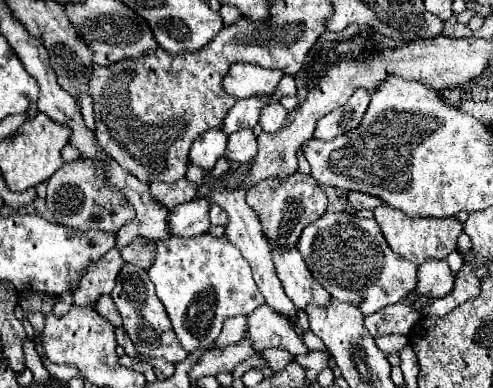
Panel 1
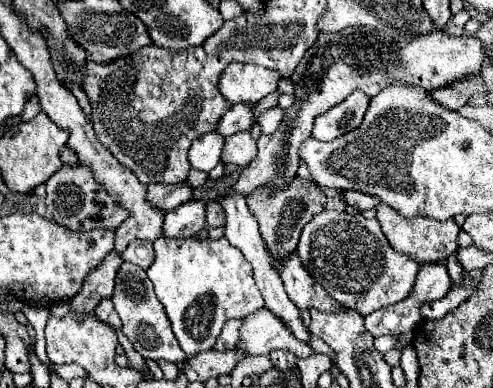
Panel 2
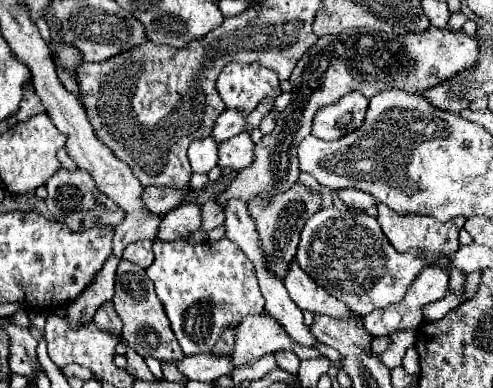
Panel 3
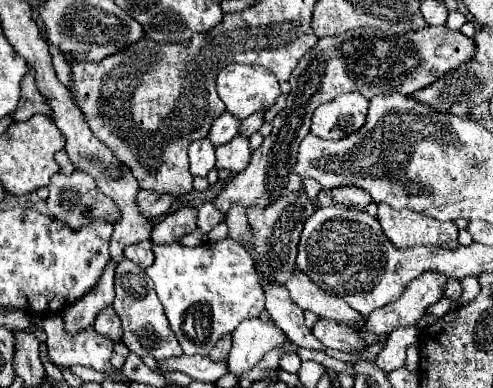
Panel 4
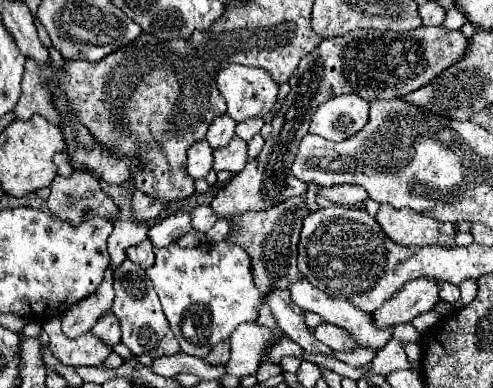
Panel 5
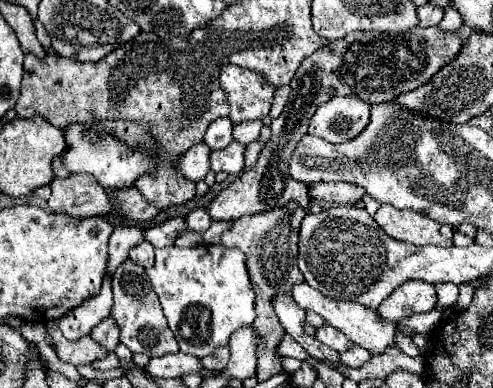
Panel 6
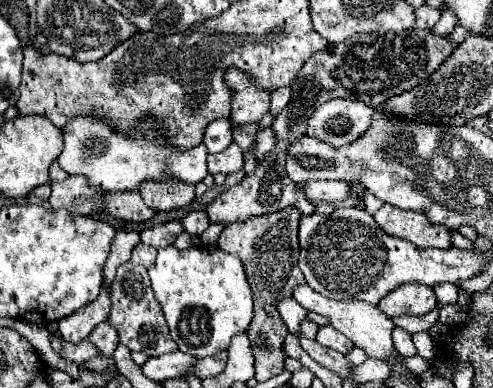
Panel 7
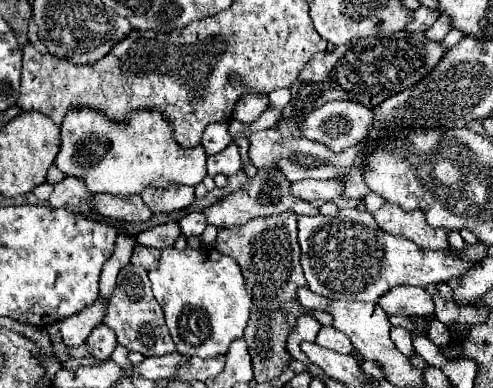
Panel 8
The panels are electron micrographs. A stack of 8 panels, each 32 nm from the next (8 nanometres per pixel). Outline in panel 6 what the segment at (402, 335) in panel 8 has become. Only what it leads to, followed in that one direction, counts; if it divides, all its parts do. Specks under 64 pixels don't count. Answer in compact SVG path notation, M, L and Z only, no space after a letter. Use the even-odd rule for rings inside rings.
M396 334L396 340L394 340L396 344L398 344L398 348L404 352L404 354L408 354L410 358L416 358L416 356L420 356L420 350L418 350L418 346L410 340L410 338L406 338L406 336L400 336L400 334Z

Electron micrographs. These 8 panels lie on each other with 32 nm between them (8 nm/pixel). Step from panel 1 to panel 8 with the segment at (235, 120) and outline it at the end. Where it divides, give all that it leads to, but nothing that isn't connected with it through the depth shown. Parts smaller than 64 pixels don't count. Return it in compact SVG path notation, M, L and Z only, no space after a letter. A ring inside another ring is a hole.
M228 122L208 124L208 128L204 130L204 136L202 136L202 146L206 148L206 154L218 154L220 150L224 150L230 144L228 138L230 138Z

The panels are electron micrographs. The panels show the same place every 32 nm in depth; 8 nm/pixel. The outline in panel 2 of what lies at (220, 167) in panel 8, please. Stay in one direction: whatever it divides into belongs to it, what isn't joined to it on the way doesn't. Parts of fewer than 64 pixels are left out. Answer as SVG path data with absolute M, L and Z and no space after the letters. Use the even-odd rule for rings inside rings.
M250 130L236 132L226 138L222 162L224 164L236 164L236 166L248 166L256 156L256 140L252 138Z

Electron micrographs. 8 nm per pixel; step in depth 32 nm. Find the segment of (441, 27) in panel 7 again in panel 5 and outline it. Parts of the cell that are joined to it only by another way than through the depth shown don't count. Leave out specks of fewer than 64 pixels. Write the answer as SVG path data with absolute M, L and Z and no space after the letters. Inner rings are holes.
M452 8L446 12L446 20L444 20L444 28L450 28L450 30L460 30L460 26L466 22L466 16L458 10L458 8Z

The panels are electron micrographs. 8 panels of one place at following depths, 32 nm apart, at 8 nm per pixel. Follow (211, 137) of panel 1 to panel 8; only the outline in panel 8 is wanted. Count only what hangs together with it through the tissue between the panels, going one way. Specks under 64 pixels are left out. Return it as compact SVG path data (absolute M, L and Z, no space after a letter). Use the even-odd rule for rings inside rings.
M74 110L66 116L64 124L60 126L60 152L56 156L56 166L66 176L78 176L86 182L86 186L94 194L140 194L144 186L168 186L168 184L186 184L196 186L206 176L206 150L202 146L196 148L182 148L174 142L172 127L160 112L136 112L130 118L130 124L114 124L106 116L96 110Z

